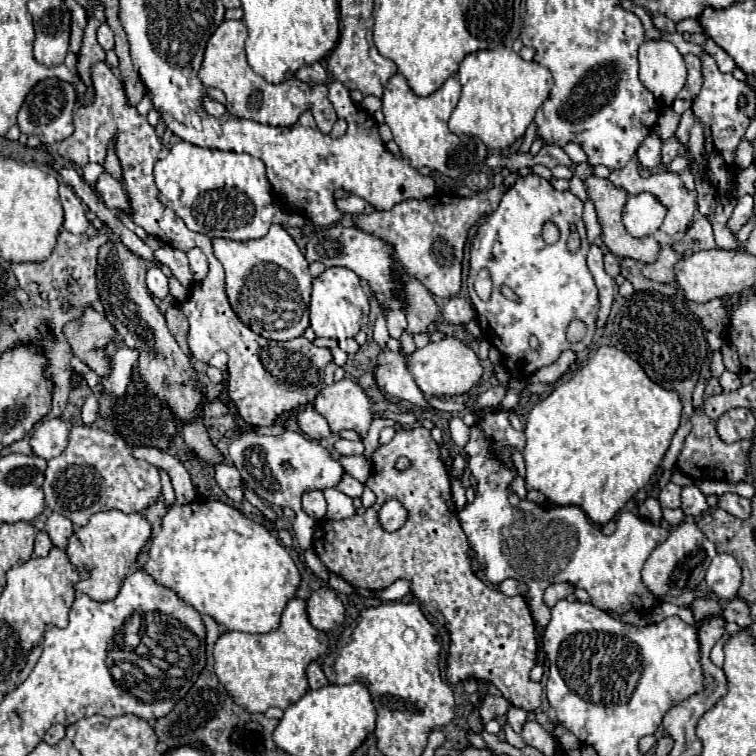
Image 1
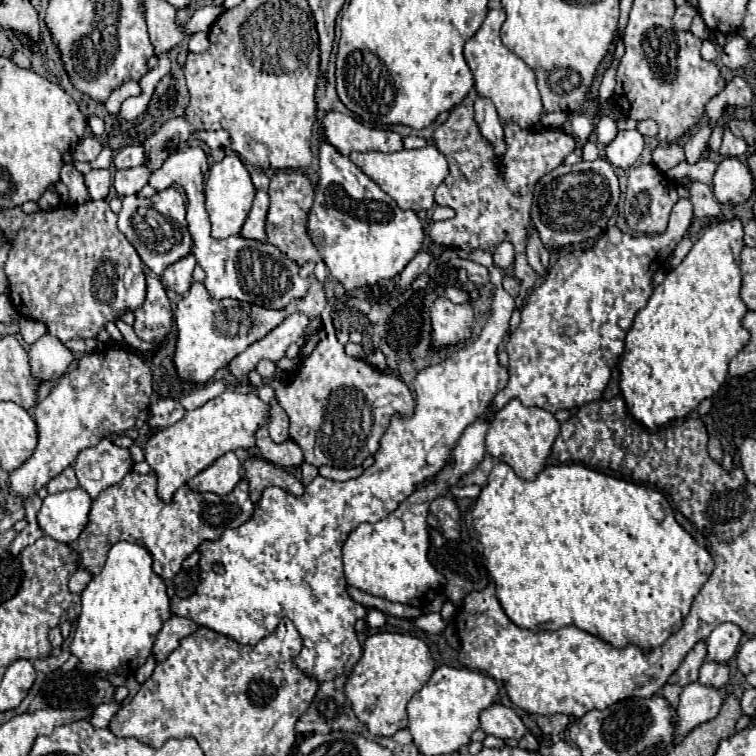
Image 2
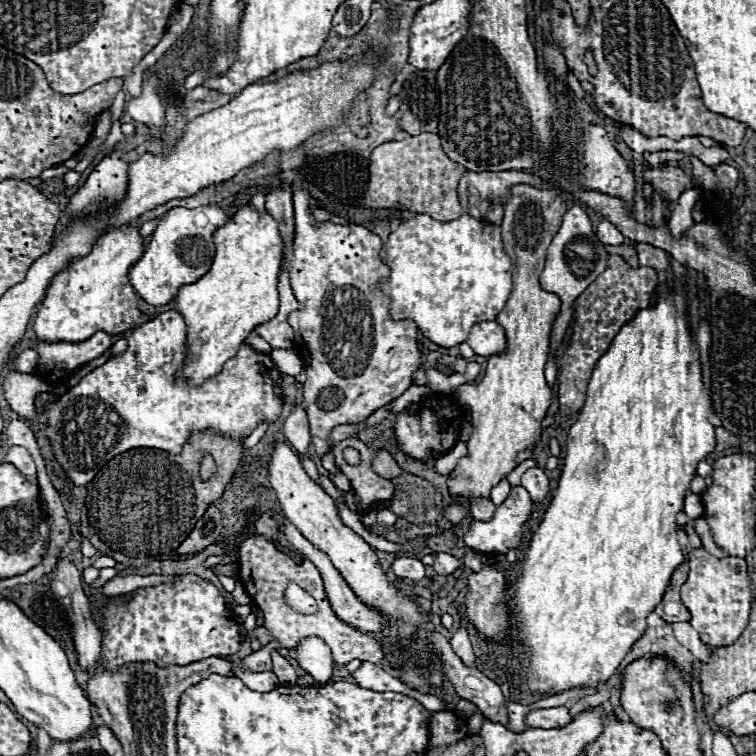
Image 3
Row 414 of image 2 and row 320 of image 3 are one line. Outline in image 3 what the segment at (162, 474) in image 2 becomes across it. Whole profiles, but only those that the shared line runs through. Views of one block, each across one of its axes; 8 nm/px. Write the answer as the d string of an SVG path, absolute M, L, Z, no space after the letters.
M242 206L226 226L218 228L218 232L214 234L214 242L216 242L216 256L210 270L198 282L180 286L176 298L172 300L188 328L188 336L186 336L188 358L182 364L182 372L178 378L190 386L200 386L208 378L216 376L222 370L222 366L238 354L238 348L242 346L246 336L258 324L264 324L278 314L276 284L278 284L278 272L282 260L282 238L278 234L276 220L270 214L260 214L250 206Z

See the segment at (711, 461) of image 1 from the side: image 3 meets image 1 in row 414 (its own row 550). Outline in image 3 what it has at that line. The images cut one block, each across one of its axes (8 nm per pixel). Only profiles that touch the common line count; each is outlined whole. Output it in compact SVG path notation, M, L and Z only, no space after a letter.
M704 548L690 552L690 574L682 586L682 602L690 610L690 624L710 646L730 646L744 632L750 620L750 578L744 558L716 558Z

